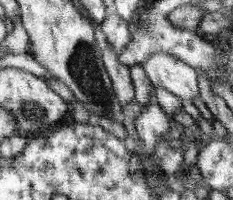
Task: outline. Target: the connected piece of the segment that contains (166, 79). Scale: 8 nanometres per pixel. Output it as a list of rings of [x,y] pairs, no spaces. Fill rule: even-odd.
[[[165,51],[152,52],[143,62],[147,78],[153,87],[166,88],[185,100],[198,97],[197,72],[186,62]]]

